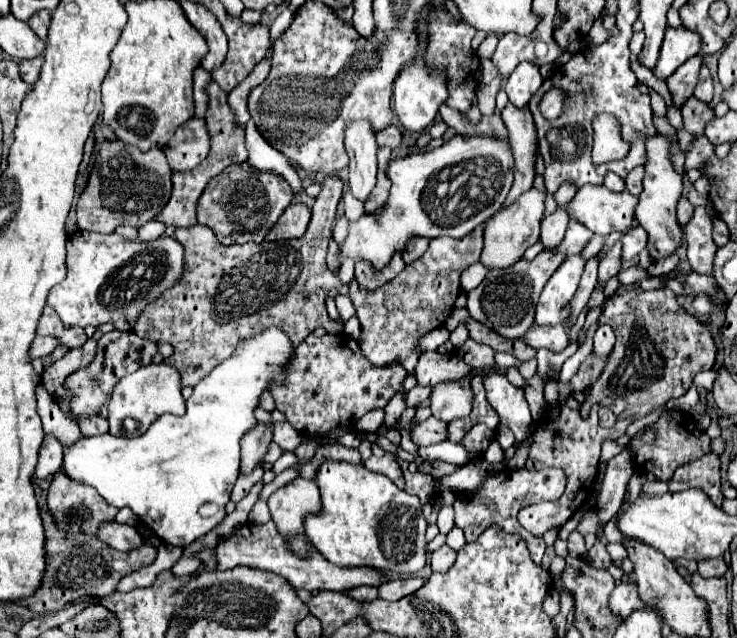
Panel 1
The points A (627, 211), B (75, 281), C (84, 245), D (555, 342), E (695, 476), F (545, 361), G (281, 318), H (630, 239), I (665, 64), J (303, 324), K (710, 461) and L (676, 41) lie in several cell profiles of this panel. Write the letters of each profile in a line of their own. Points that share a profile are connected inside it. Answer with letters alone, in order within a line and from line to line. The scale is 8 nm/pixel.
A
B C
D
E K
F
G J
H
I L

